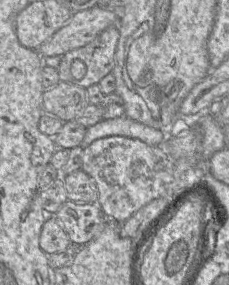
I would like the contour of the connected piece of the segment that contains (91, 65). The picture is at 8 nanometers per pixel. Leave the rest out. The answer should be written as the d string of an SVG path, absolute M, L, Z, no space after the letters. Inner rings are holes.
M111 25L102 31L95 39L88 44L68 51L61 56L59 67L57 68L60 81L69 82L83 88L88 88L109 74L115 66L115 54L117 49L120 32L117 25ZM74 60L81 60L86 65L86 74L80 80L75 80L71 74L71 64Z

